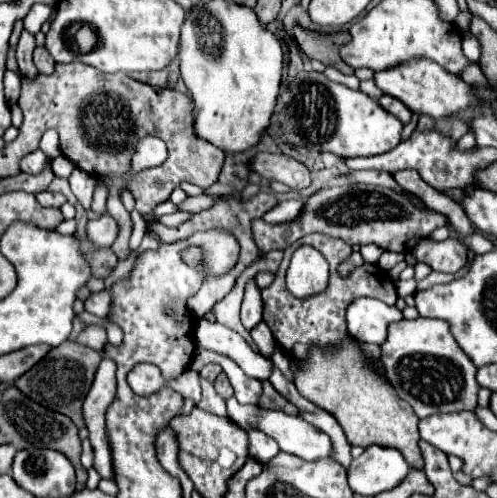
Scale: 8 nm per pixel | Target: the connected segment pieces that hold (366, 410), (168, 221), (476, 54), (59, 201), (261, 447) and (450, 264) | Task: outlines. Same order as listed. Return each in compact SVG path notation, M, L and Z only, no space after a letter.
M346 339L346 347L342 347L342 351L334 351L330 355L314 355L306 371L302 371L302 367L294 367L294 361L290 363L290 367L294 371L296 389L308 401L334 415L350 445L358 445L364 449L368 445L394 447L404 455L406 463L412 469L424 469L424 459L418 447L420 419L414 415L412 407L406 401L394 395L394 389L390 387L386 377L374 371L372 363L362 355L354 341Z
M178 211L170 215L164 215L158 219L158 222L167 227L177 227L184 221L187 221L193 214L183 211Z
M464 33L462 51L466 53L468 61L472 59L472 63L478 63L478 59L480 59L480 43L478 43L478 39L472 33Z
M50 191L36 193L36 199L44 207L62 207L66 203L66 197L62 193L50 193Z
M250 431L250 457L256 457L260 463L268 463L272 457L278 455L278 443L270 439L268 435L262 435L262 431Z
M424 239L414 247L412 251L418 261L426 263L432 267L432 271L442 271L442 273L458 273L466 265L466 247L460 245L454 239L446 239L442 243L434 243Z

